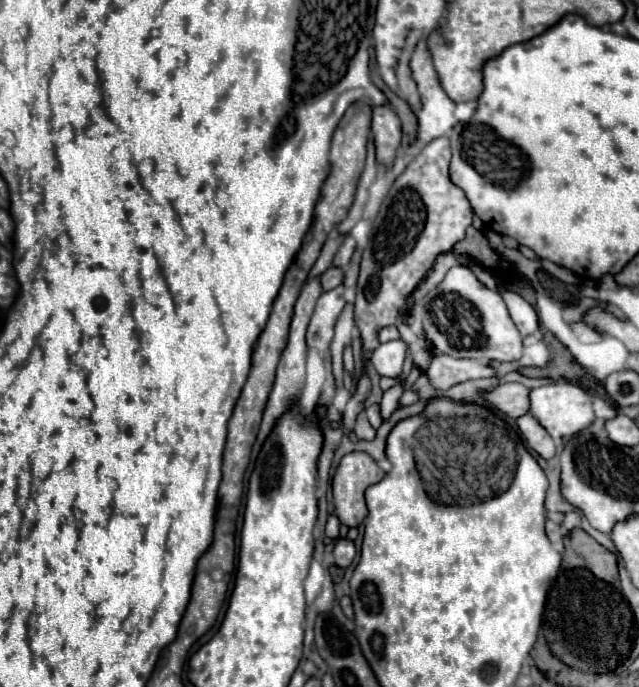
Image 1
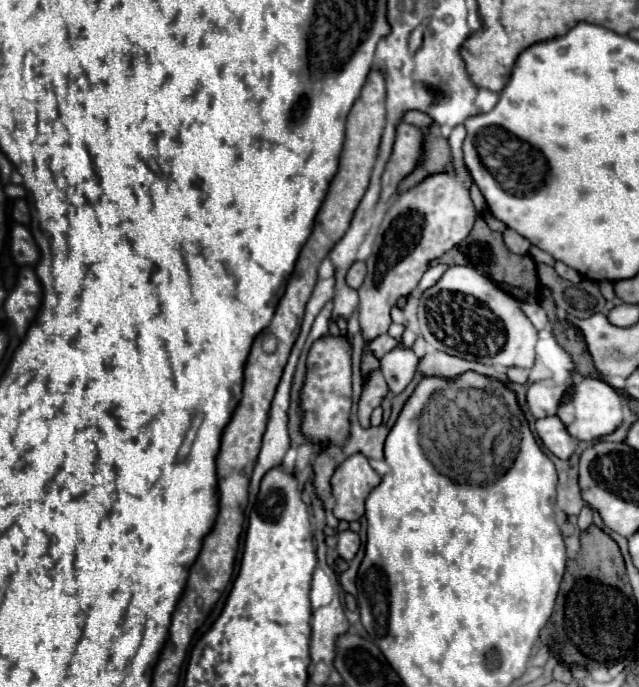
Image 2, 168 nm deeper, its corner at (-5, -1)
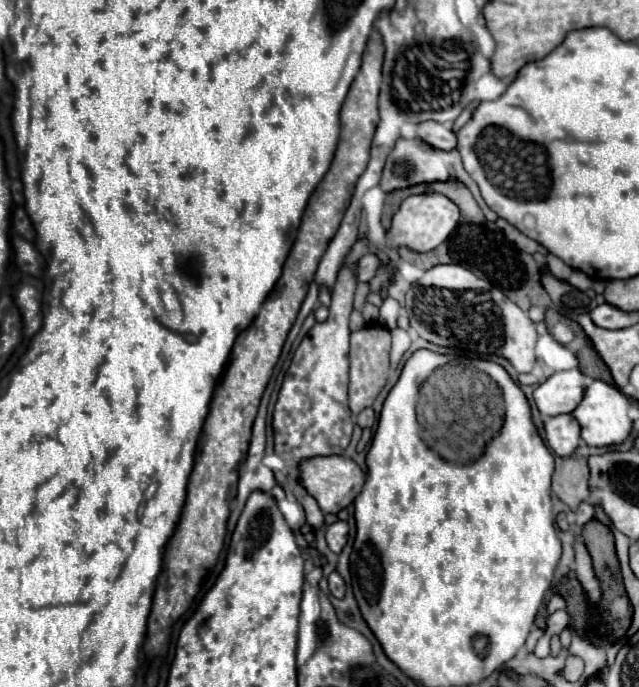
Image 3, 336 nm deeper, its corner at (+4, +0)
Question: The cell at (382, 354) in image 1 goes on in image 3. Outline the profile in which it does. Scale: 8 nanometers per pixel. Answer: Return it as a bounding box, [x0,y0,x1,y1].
[391,329,411,369]

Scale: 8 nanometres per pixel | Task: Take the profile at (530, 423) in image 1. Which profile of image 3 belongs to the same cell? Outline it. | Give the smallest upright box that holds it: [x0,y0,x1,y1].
[543,415,579,457]

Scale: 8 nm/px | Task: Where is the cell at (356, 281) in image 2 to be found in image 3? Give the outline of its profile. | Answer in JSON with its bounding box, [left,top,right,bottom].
[355,253,379,281]

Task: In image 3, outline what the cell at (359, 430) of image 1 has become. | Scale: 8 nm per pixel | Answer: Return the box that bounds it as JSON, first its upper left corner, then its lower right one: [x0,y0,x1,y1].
[349,325,391,415]

